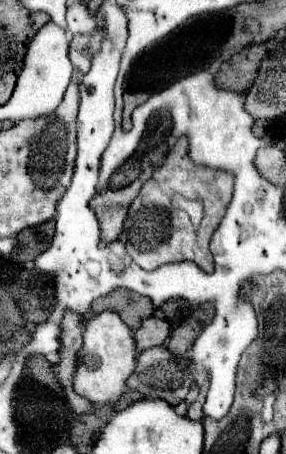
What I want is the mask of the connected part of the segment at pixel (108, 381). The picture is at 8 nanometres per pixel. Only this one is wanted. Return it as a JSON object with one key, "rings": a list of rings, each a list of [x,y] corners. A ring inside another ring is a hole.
{"rings":[[[103,311],[85,323],[83,349],[79,353],[79,369],[75,373],[75,391],[87,397],[95,405],[115,403],[127,389],[127,379],[135,371],[137,347],[133,331],[123,323],[123,319],[113,311]]]}

